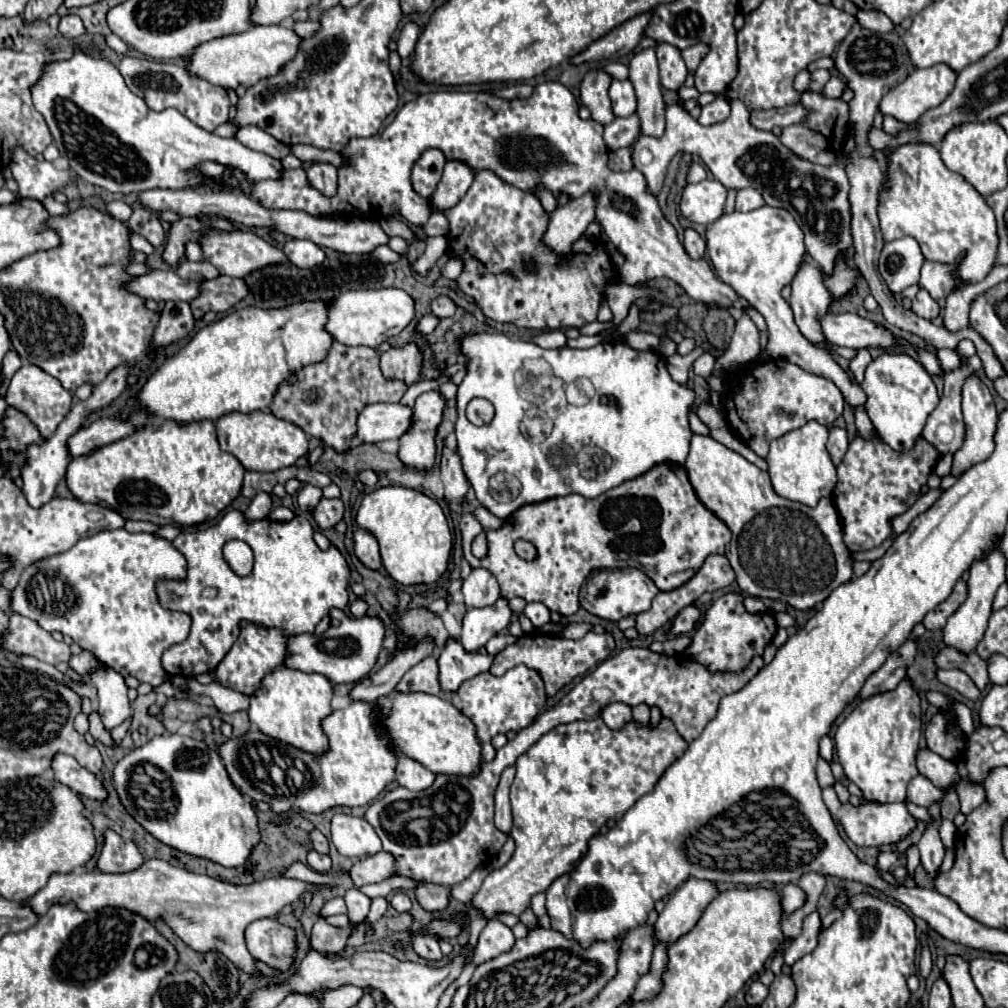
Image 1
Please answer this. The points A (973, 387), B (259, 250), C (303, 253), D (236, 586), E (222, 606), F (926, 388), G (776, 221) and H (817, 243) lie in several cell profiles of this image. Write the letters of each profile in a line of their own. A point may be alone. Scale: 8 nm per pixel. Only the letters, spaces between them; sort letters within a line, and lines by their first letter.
A
B
C
D E
F
G
H

